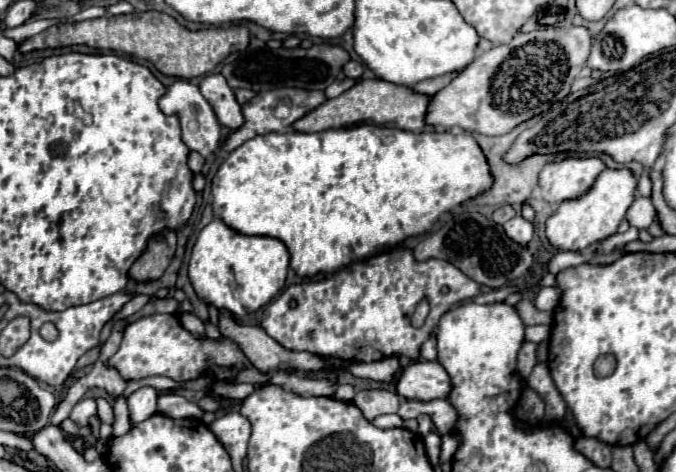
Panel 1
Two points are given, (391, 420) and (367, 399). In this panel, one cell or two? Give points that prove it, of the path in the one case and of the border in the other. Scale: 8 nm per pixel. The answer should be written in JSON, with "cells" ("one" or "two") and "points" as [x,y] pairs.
{"cells":"two","points":[[372,421],[374,420],[374,418],[377,418],[378,416],[384,414],[398,413]]}

